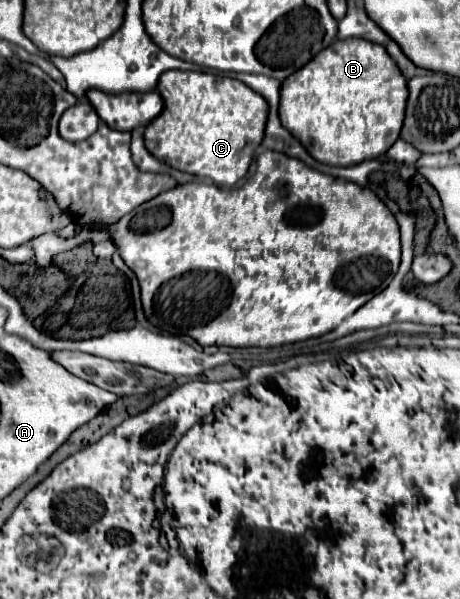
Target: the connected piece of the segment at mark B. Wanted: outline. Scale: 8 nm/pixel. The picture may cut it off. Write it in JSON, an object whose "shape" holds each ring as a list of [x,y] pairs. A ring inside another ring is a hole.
{"shape":[[[343,39],[331,43],[331,47],[319,51],[311,63],[303,65],[291,79],[281,83],[279,119],[295,139],[307,147],[319,163],[327,165],[357,165],[365,159],[375,159],[387,153],[387,149],[399,139],[399,131],[407,105],[407,79],[395,67],[395,61],[377,43],[365,39]]]}

